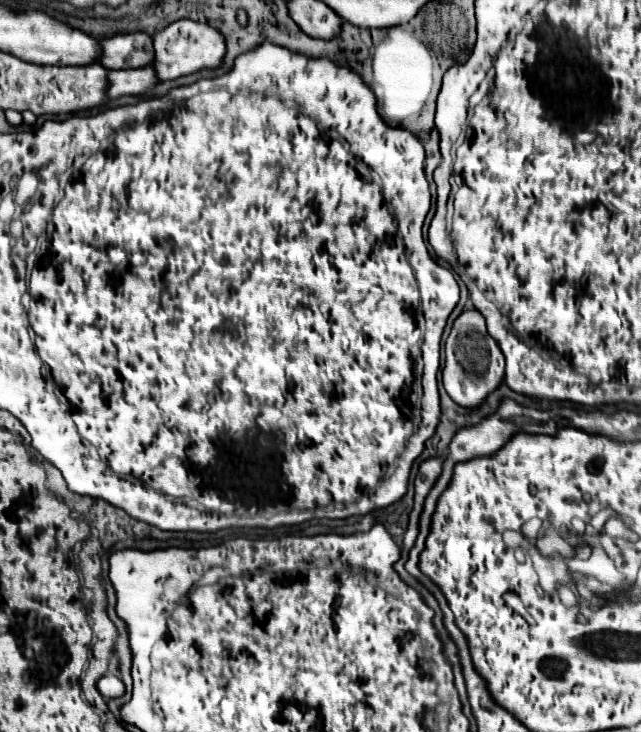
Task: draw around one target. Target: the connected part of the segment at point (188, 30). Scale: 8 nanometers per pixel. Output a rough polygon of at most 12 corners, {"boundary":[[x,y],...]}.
{"boundary":[[176,20],[154,34],[158,78],[216,68],[224,34],[208,22]]}

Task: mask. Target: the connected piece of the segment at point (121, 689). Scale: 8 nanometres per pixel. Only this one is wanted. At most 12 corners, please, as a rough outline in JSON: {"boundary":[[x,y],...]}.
{"boundary":[[106,674],[98,680],[104,698],[120,698],[126,692],[118,676]]}

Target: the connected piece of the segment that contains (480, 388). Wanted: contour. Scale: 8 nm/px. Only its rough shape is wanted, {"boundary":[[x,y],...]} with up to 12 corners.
{"boundary":[[470,308],[452,324],[442,382],[476,408],[504,378],[486,318]]}

